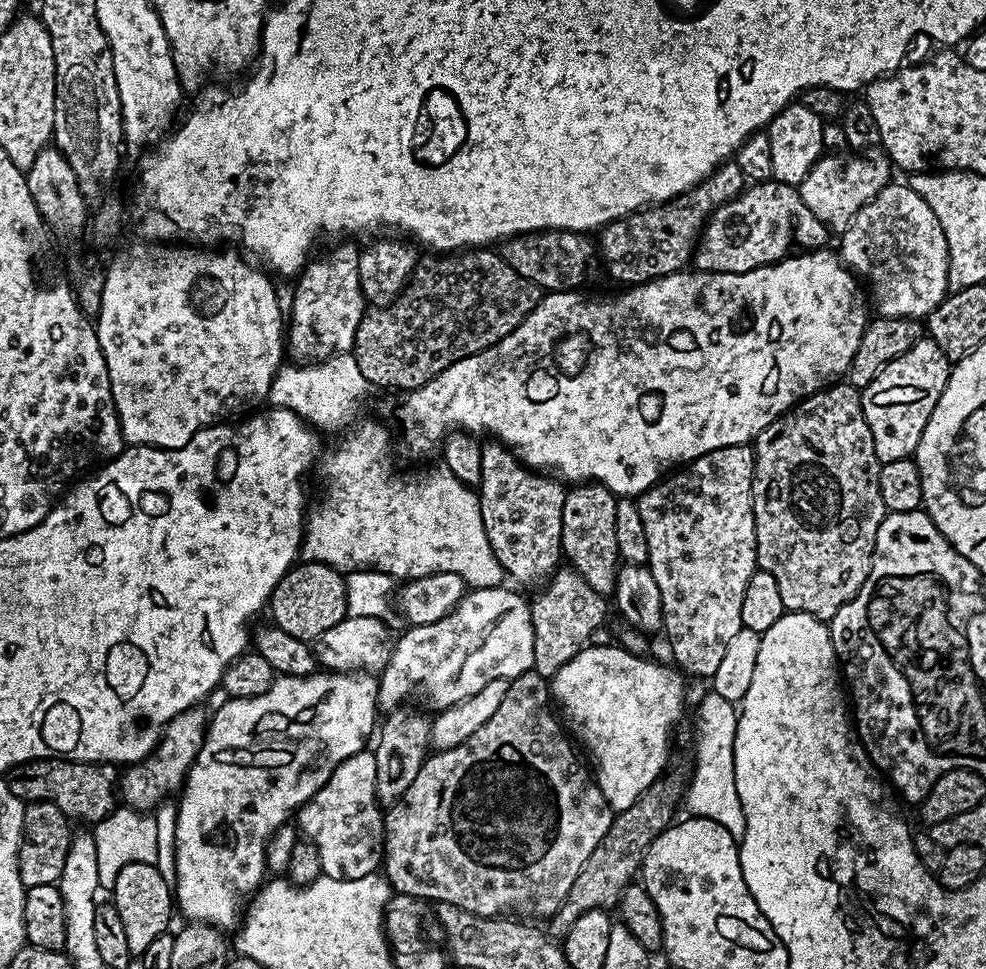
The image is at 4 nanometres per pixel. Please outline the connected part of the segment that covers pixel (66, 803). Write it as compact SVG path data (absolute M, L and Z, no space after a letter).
M37 760L12 769L7 777L10 790L28 804L50 801L73 821L85 820L88 826L95 826L107 818L118 807L118 772L112 766L86 764L83 760Z

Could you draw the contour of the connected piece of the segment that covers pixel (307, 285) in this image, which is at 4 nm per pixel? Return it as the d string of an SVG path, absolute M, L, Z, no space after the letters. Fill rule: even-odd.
M340 244L333 252L313 259L305 265L292 292L290 331L286 342L297 361L319 362L333 354L351 353L356 345L358 326L366 311L362 282L358 278L361 249ZM316 260L316 261L315 261Z

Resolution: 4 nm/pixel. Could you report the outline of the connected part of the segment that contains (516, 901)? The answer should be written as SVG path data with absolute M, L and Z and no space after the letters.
M535 670L523 672L521 676L511 680L506 690L506 698L502 698L502 706L498 706L498 710L494 710L491 718L482 726L478 726L478 730L474 730L474 734L470 734L470 738L466 738L466 742L429 755L418 778L414 778L414 782L410 785L410 790L406 790L406 794L402 794L400 801L387 809L384 818L382 872L392 888L399 895L401 892L404 896L417 896L420 900L432 900L431 902L436 904L450 902L450 906L470 910L470 914L479 916L500 918L505 914L523 914L528 918L536 918L532 916L552 917L560 909L560 901L566 899L570 894L570 886L574 886L574 878L578 878L578 870L582 870L582 866L586 866L586 858L590 858L590 854L594 854L594 846L598 846L598 842L602 842L606 830L610 830L610 822L614 815L606 798L602 798L602 790L596 785L589 769L587 772L580 765L580 760L576 757L571 743L573 744L573 741L566 735L565 729L550 703L549 681L545 677L539 676Z

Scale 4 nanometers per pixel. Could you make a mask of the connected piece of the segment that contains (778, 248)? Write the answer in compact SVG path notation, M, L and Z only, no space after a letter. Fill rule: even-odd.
M774 179L761 180L745 187L744 191L730 202L715 208L700 234L694 253L694 264L702 272L745 272L775 264L793 250L823 249L828 239L830 233L827 226L818 218L814 218L814 214L810 214L810 208L806 206L806 202L802 202L799 187Z

